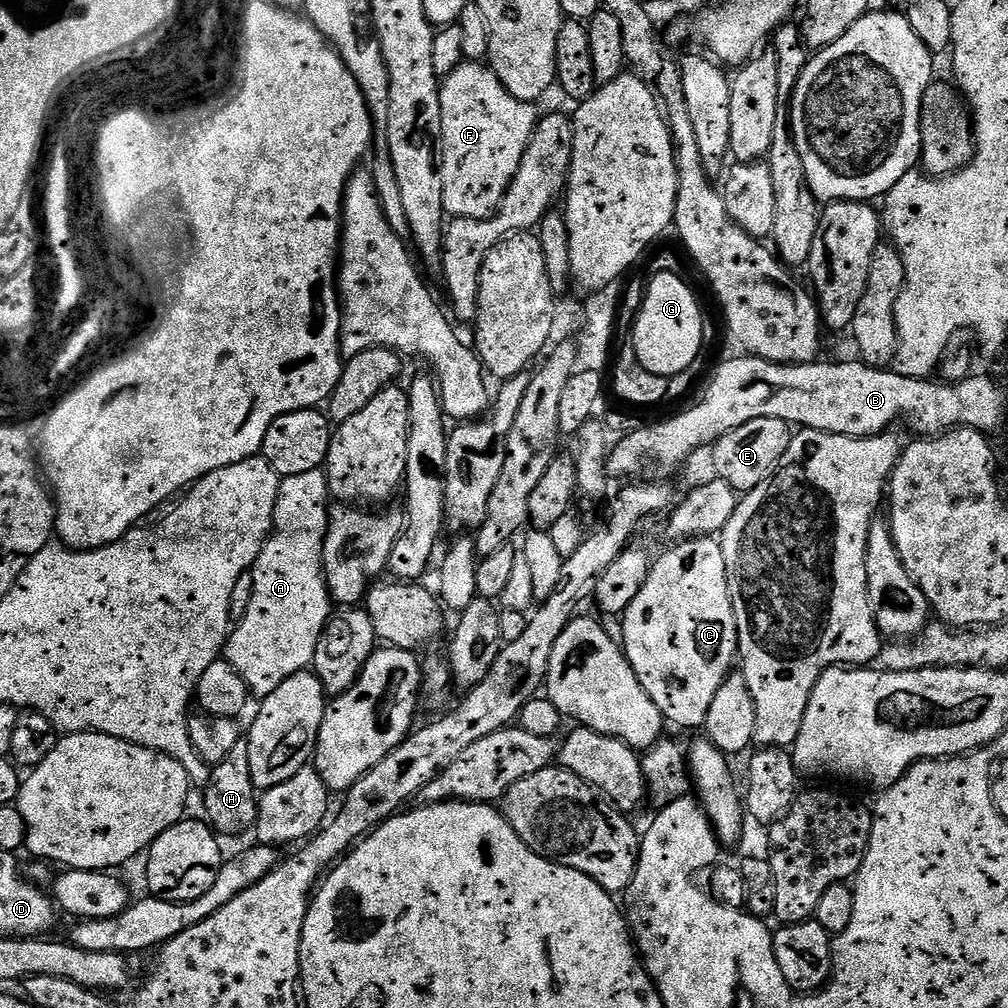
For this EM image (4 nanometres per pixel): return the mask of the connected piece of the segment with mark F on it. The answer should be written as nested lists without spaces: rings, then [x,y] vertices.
[[[465,62],[440,85],[442,134],[440,173],[444,211],[449,217],[481,221],[494,215],[502,202],[522,154],[536,129],[537,105],[520,101],[484,62]]]

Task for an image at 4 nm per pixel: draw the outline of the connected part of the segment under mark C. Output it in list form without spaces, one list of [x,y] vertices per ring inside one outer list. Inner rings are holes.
[[[697,536],[695,538],[685,538],[671,546],[673,548],[666,549],[660,557],[657,555],[653,559],[652,567],[648,570],[648,577],[644,585],[638,590],[638,594],[634,594],[634,602],[630,602],[630,606],[623,614],[624,640],[622,636],[622,647],[624,656],[630,662],[638,682],[642,682],[642,690],[646,690],[646,694],[650,694],[654,706],[658,706],[658,710],[663,714],[665,721],[669,725],[677,724],[680,728],[697,728],[697,730],[700,730],[704,727],[704,719],[710,710],[710,702],[714,702],[714,694],[718,694],[718,686],[722,686],[722,682],[733,671],[734,665],[737,663],[740,650],[738,626],[734,618],[734,606],[730,602],[730,586],[726,578],[726,558],[722,554],[719,539],[711,536]]]

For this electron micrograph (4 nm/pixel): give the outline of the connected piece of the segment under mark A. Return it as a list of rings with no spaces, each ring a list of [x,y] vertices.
[[[324,468],[306,474],[294,474],[281,479],[278,498],[274,506],[272,532],[264,544],[262,554],[250,571],[253,576],[253,593],[246,614],[235,621],[224,646],[223,659],[227,660],[246,682],[253,697],[263,698],[274,694],[286,678],[305,671],[311,665],[320,636],[330,619],[328,584],[324,581],[324,539],[328,533],[330,493],[328,474]]]

